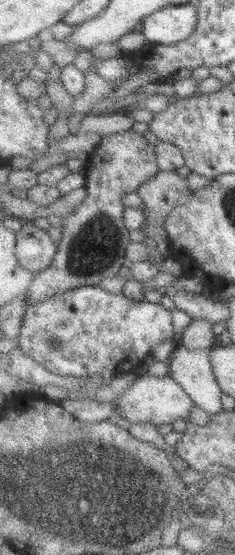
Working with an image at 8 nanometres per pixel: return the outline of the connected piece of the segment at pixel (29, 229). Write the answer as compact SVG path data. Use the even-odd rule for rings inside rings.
M32 222L18 224L17 256L21 259L21 265L29 271L41 273L47 269L57 258L59 247L48 230L40 229Z

